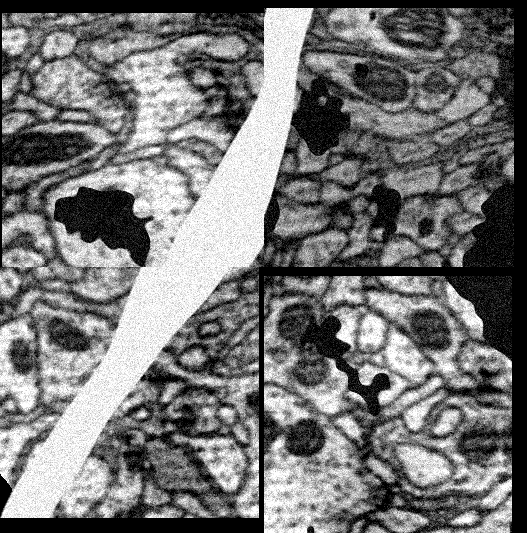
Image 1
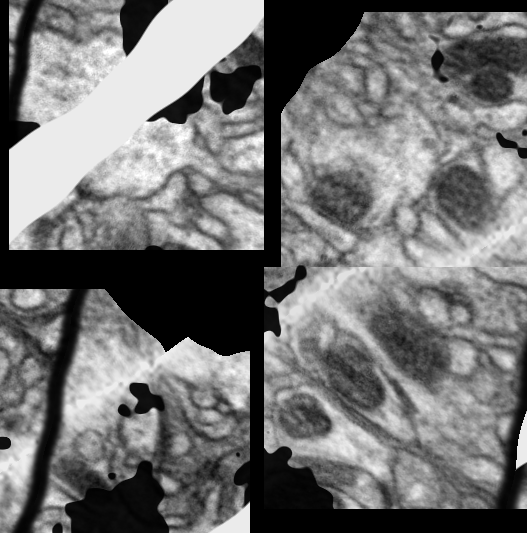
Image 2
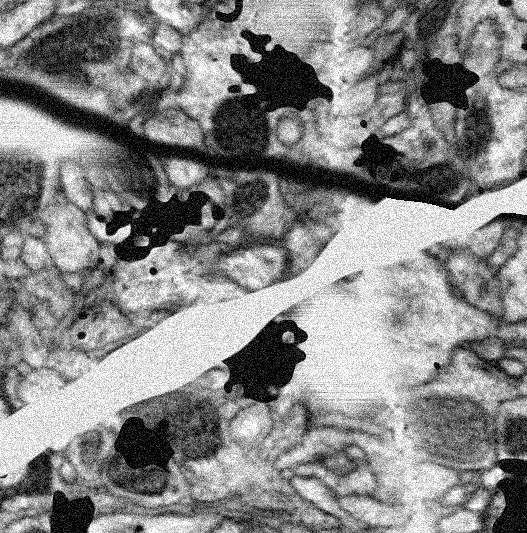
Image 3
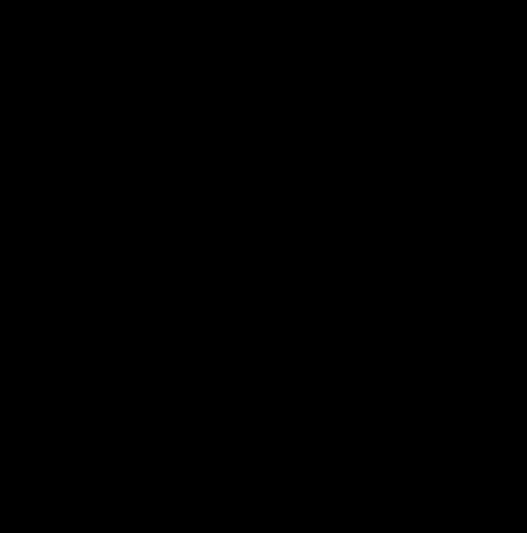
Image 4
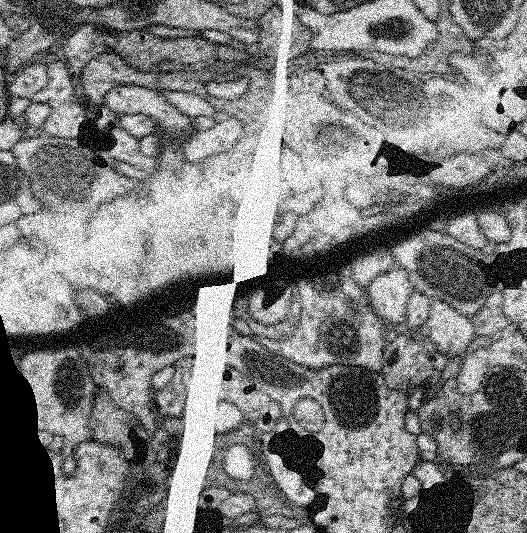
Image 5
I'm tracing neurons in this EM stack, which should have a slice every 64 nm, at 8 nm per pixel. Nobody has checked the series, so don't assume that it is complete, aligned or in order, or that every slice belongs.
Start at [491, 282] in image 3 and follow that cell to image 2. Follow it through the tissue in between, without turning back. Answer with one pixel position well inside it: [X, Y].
[210, 129]

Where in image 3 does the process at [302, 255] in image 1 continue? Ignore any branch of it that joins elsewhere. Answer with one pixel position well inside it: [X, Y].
[252, 269]

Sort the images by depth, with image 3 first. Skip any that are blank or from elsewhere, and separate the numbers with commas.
3, 5, 2, 1

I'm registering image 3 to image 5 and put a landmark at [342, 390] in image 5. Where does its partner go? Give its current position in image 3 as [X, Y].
[250, 140]

